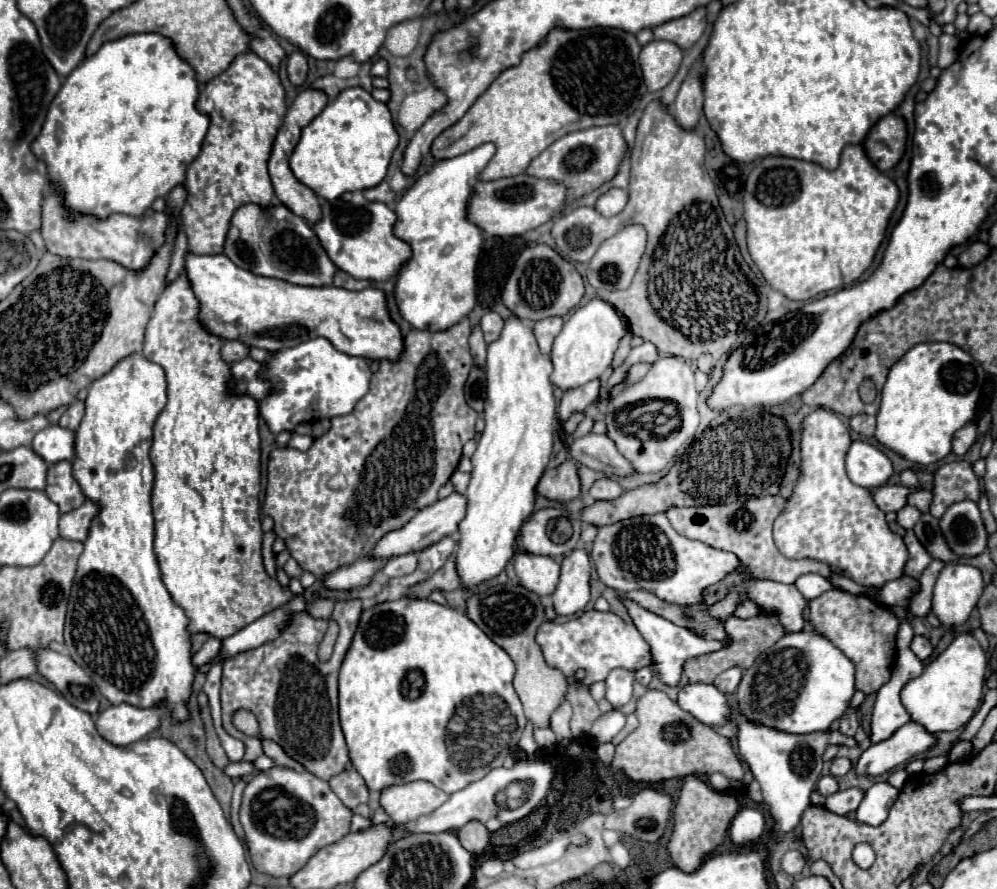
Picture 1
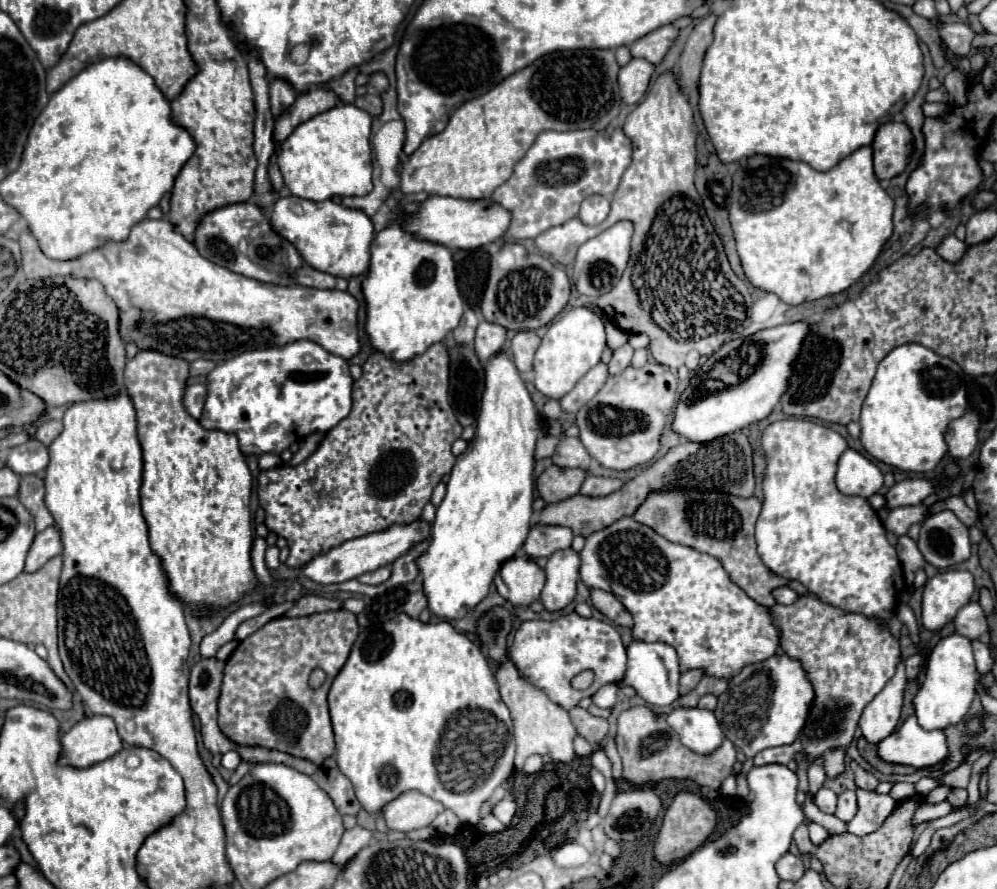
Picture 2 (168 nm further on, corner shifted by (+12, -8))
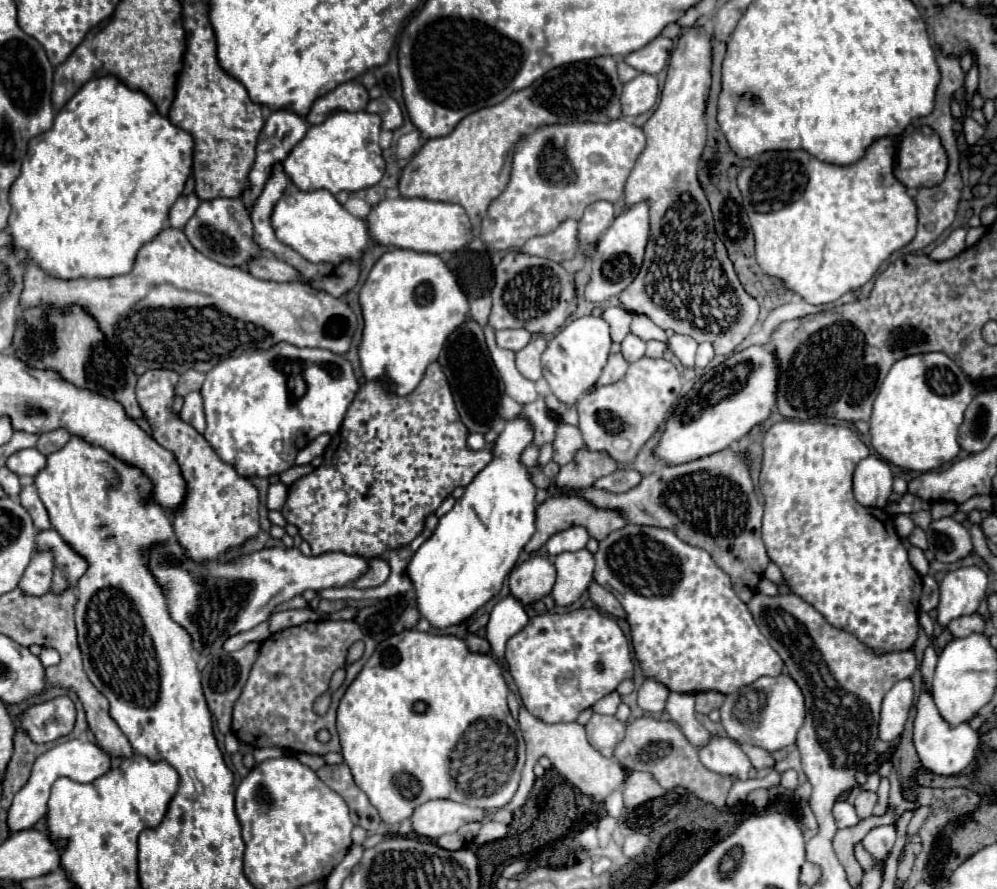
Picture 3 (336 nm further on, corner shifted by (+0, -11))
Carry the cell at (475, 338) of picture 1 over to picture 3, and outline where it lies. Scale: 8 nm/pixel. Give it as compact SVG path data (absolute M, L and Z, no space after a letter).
M479 297L475 301L471 301L471 317L485 327L487 325L487 317L491 313L491 299L489 297Z

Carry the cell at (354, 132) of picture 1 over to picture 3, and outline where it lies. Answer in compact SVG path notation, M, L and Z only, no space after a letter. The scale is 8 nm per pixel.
M369 111L357 113L333 113L323 123L311 125L305 137L291 149L283 161L285 173L301 191L327 189L333 195L339 191L361 191L381 181L385 173L385 161L379 147L381 119Z

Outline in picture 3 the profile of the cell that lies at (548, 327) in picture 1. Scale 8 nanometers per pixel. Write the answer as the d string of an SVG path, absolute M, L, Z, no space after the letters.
M533 337L527 347L517 353L517 369L523 377L537 381L541 379L541 355L547 349L545 337Z

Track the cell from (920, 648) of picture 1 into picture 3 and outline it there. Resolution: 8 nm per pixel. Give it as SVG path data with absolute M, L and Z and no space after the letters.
M923 683L921 695L917 699L917 717L915 717L915 749L917 749L921 765L937 775L957 775L975 759L977 747L979 747L977 731L971 729L969 723L961 723L955 729L951 729L941 719L937 707L933 703L933 695L927 689L927 685Z

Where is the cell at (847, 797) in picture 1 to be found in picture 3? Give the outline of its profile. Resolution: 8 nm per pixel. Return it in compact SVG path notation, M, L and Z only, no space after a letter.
M861 791L859 797L855 799L855 811L861 819L869 817L873 813L873 805L877 803L877 795L873 791Z

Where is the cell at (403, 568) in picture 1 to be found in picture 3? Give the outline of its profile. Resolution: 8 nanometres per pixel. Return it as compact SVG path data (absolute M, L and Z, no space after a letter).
M375 557L371 559L371 567L369 567L369 573L365 573L361 579L357 579L353 585L357 589L369 589L369 587L379 587L383 585L391 575L391 567L387 561Z

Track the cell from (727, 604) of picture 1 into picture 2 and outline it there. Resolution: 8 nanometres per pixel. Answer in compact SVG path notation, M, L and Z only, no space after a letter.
M621 518L587 536L585 548L581 550L581 580L585 586L607 590L623 602L627 612L633 616L631 634L635 640L673 646L679 656L681 672L703 670L707 676L731 680L745 666L771 658L779 648L779 632L775 632L767 608L751 600L739 586L735 586L719 560L689 546L673 544L659 536L653 528L631 518Z

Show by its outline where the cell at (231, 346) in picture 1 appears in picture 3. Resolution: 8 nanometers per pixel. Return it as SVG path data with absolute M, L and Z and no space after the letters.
M185 371L179 379L177 395L187 395L191 391L199 391L199 387L203 385L203 379L205 379L203 371Z

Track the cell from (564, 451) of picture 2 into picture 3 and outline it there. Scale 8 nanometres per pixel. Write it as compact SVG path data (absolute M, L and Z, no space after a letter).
M561 423L557 429L557 437L553 441L553 449L553 461L557 461L559 465L567 465L571 459L575 459L577 451L585 449L581 431L577 427Z

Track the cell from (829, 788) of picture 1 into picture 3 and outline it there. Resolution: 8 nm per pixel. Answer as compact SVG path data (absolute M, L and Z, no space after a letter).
M837 801L833 807L833 817L837 821L837 827L853 827L859 823L859 817L855 815L855 807L849 805L847 801Z

